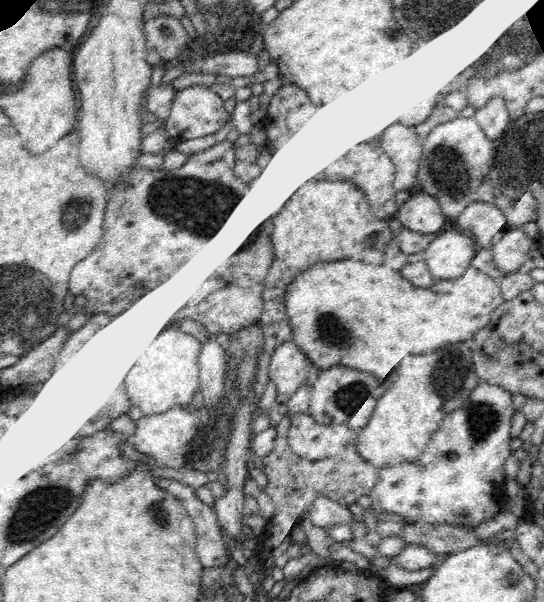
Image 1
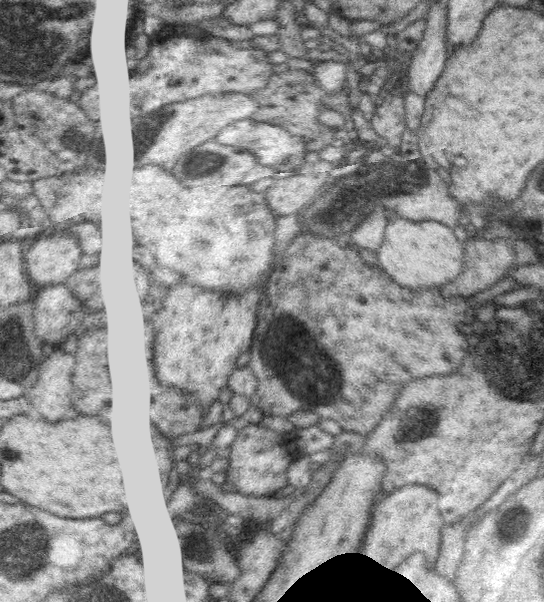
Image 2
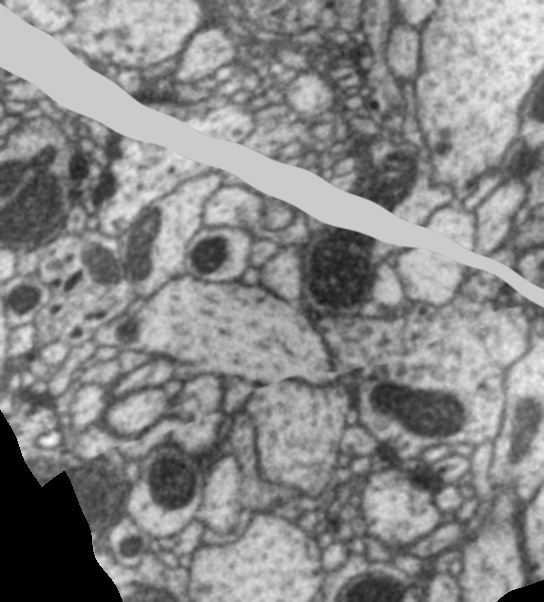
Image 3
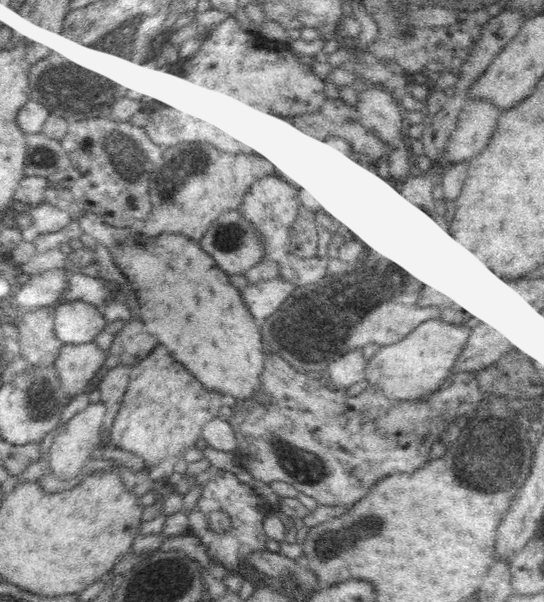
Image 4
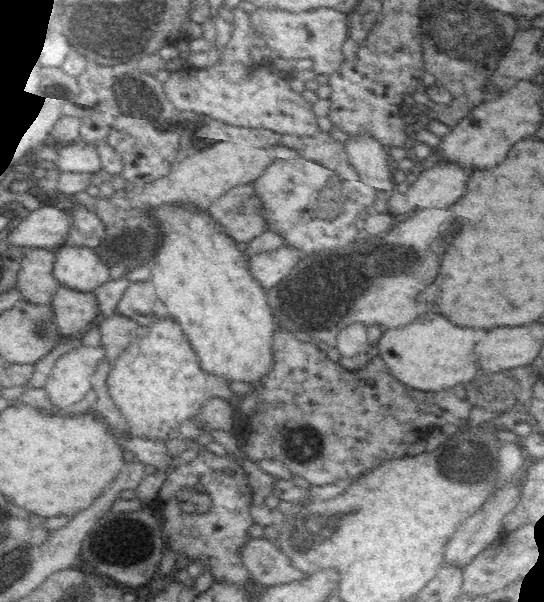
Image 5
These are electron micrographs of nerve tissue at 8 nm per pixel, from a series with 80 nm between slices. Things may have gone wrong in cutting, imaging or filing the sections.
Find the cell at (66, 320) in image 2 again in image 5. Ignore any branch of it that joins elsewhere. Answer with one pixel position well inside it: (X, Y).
(76, 312)

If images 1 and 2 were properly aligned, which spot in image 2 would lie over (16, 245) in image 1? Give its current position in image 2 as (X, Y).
(500, 414)

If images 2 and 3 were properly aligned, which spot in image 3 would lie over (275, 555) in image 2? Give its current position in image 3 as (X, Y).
(452, 583)

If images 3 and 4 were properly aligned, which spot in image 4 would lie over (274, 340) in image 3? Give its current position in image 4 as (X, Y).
(217, 332)

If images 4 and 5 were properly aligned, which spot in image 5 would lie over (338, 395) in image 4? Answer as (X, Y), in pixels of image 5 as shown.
(341, 363)

